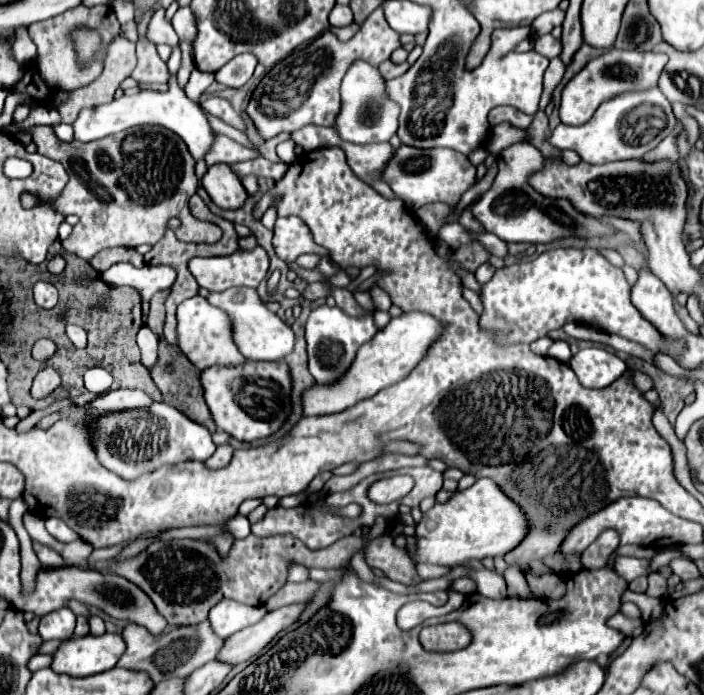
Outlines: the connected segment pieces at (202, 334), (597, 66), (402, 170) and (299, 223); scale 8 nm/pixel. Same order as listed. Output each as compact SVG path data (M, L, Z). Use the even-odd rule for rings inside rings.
M196 295L178 305L178 345L182 353L198 367L206 369L212 365L236 365L244 363L246 359L240 355L238 347L232 345L232 323L228 323L228 317L218 309L212 307L204 297Z
M608 49L604 55L592 59L562 91L562 105L560 105L560 119L566 125L584 125L598 105L612 99L614 95L626 91L646 91L658 85L660 73L666 65L668 57L662 53L640 53L640 51L620 51Z
M404 145L396 149L394 159L384 171L384 179L396 197L400 197L414 211L428 203L456 205L460 197L476 183L476 167L464 153L456 153L454 149L416 149Z
M280 217L280 219L276 219L272 245L274 245L276 255L286 263L296 261L298 255L310 253L328 256L326 249L314 243L308 225L300 217Z

